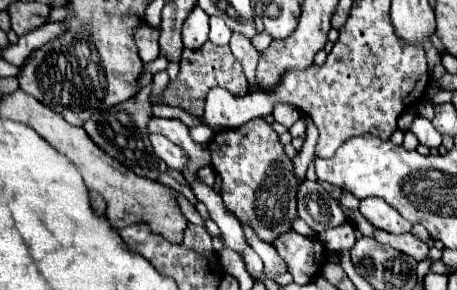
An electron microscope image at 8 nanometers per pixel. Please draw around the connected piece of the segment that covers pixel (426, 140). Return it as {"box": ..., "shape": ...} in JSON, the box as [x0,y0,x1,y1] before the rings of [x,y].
{"box":[411,117,441,147],"shape":[[[417,117],[411,125],[411,131],[417,135],[419,143],[425,147],[441,147],[441,135],[439,131],[431,125],[431,121],[427,121],[425,117]]]}

